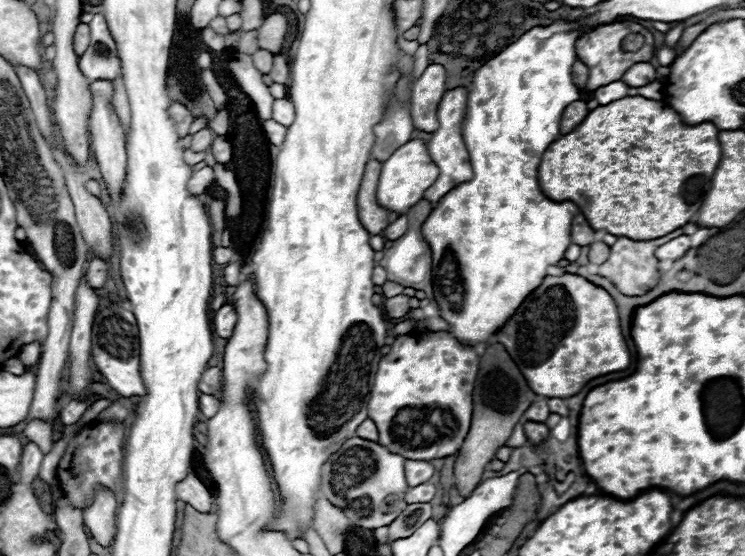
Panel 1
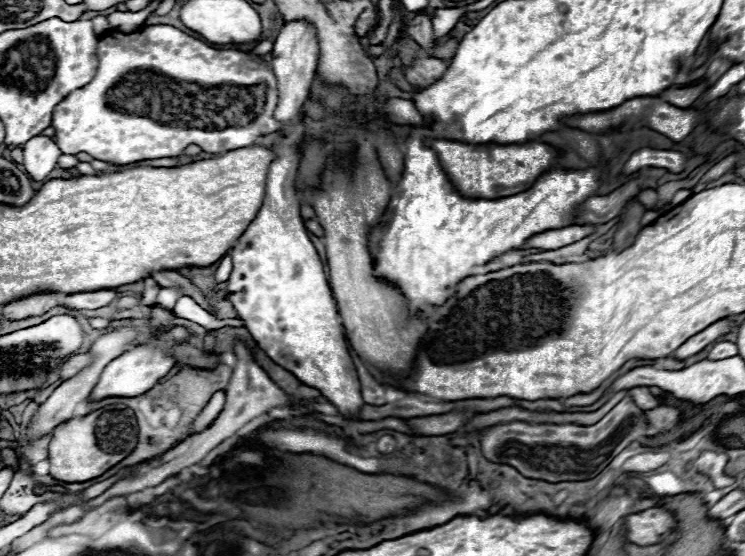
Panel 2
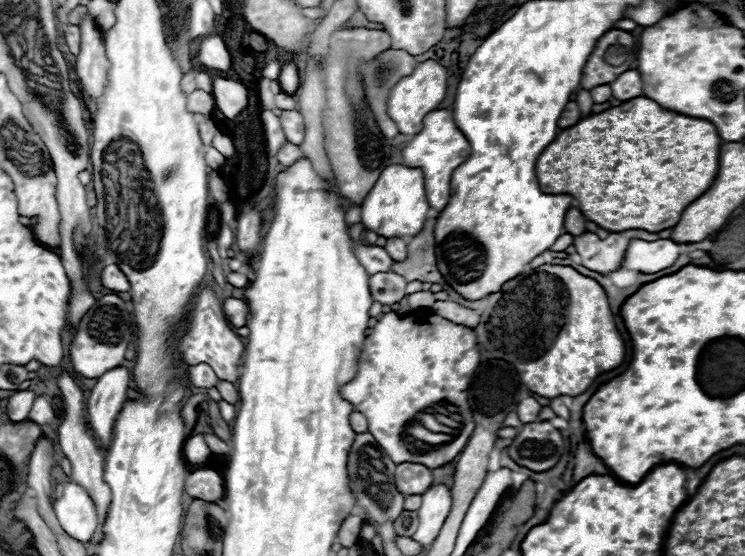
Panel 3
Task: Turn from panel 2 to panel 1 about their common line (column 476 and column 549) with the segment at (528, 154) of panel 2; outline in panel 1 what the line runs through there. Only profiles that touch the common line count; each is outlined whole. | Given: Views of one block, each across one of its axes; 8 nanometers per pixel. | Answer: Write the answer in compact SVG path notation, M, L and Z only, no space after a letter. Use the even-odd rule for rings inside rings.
M626 96L626 98L620 98L620 100L610 102L606 106L598 106L596 110L592 110L584 118L584 122L580 126L576 126L576 130L572 130L570 134L554 140L546 148L546 152L542 154L542 162L538 166L538 184L540 184L542 192L550 200L558 200L558 202L572 200L582 210L582 214L590 222L590 226L596 228L596 230L604 230L604 232L608 232L612 236L626 236L626 238L632 238L632 240L652 240L652 238L660 238L664 234L670 234L676 228L680 228L680 226L684 226L684 224L690 222L690 218L702 206L702 200L704 200L706 192L710 190L712 174L714 174L718 162L720 162L720 142L718 142L718 128L714 124L704 122L704 124L688 126L688 124L684 124L680 120L678 112L674 112L672 108L664 106L658 100L648 100L648 98L642 98L642 96Z

